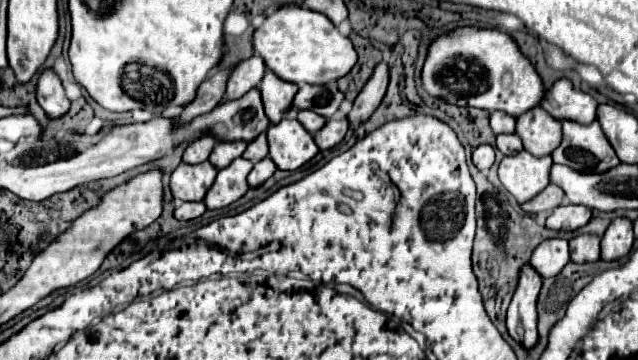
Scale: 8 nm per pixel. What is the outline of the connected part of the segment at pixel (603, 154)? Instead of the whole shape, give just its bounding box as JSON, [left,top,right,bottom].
[551,120,621,174]

